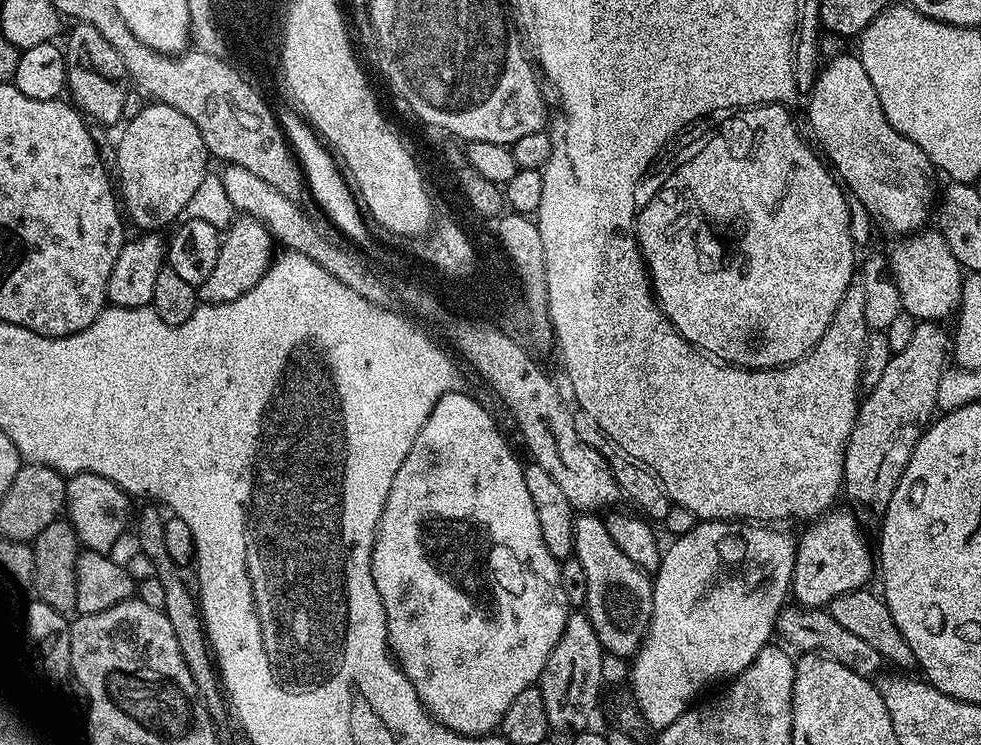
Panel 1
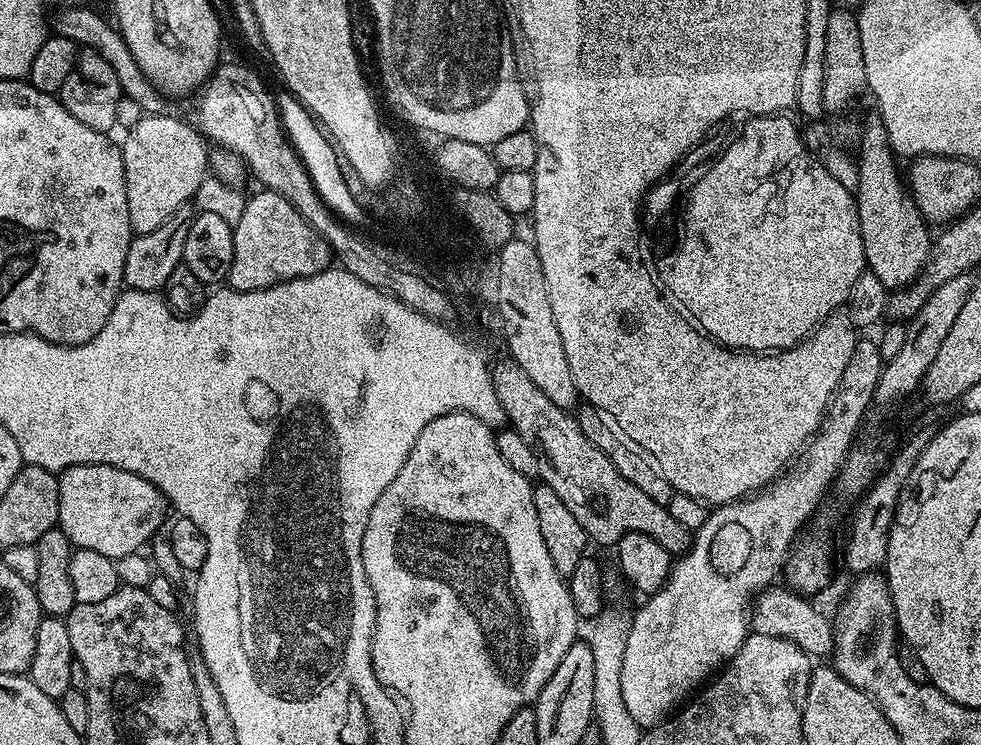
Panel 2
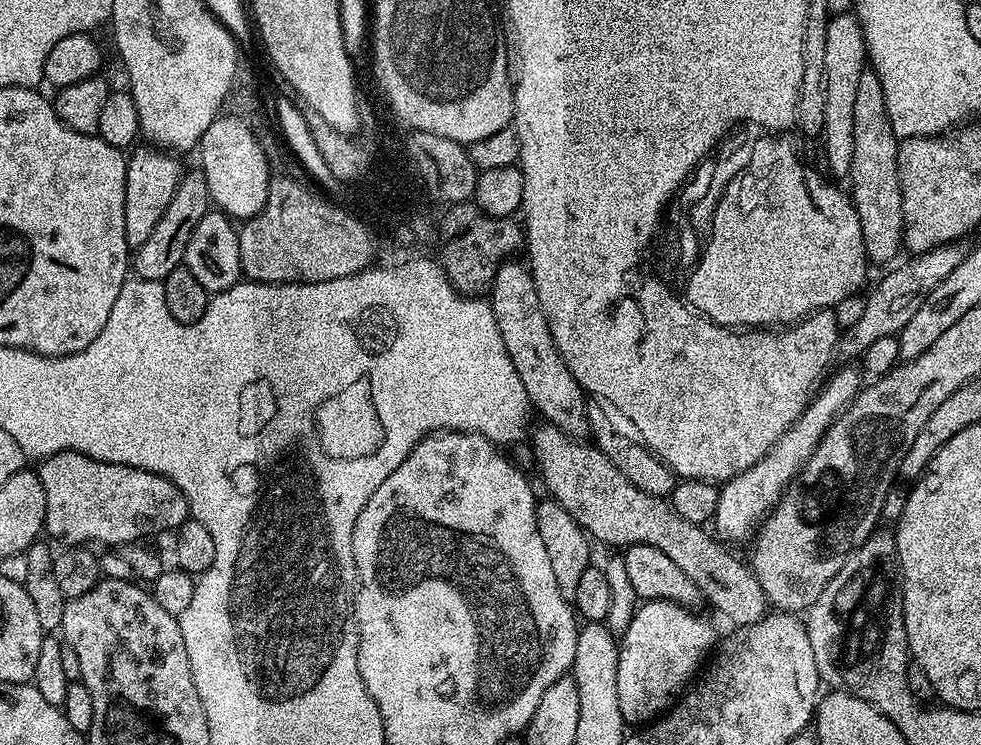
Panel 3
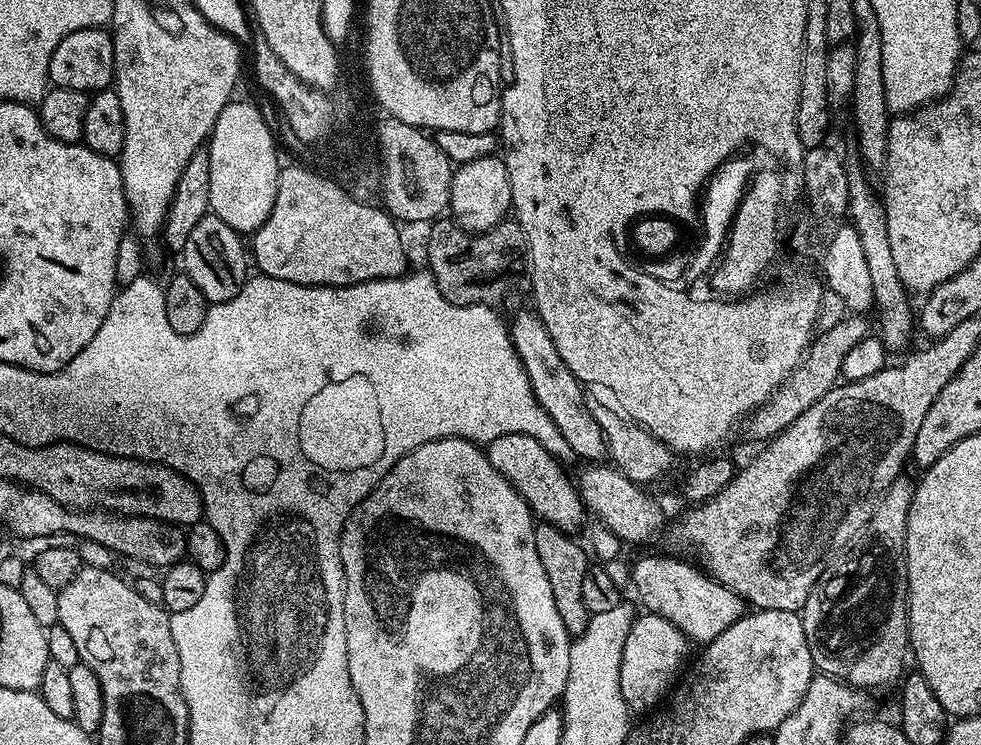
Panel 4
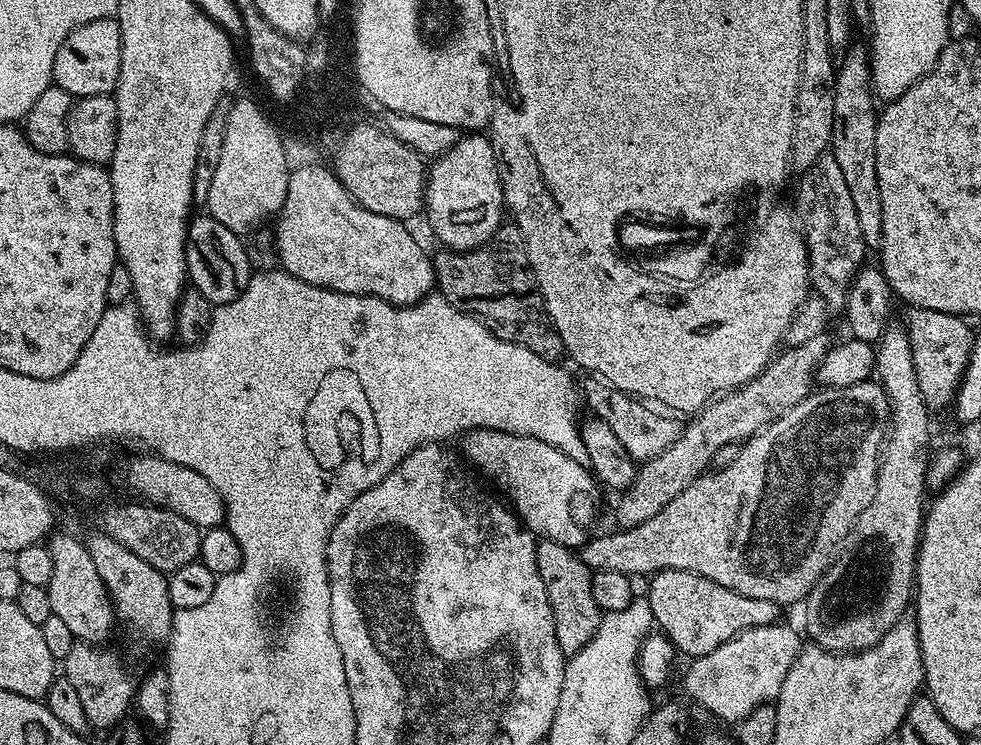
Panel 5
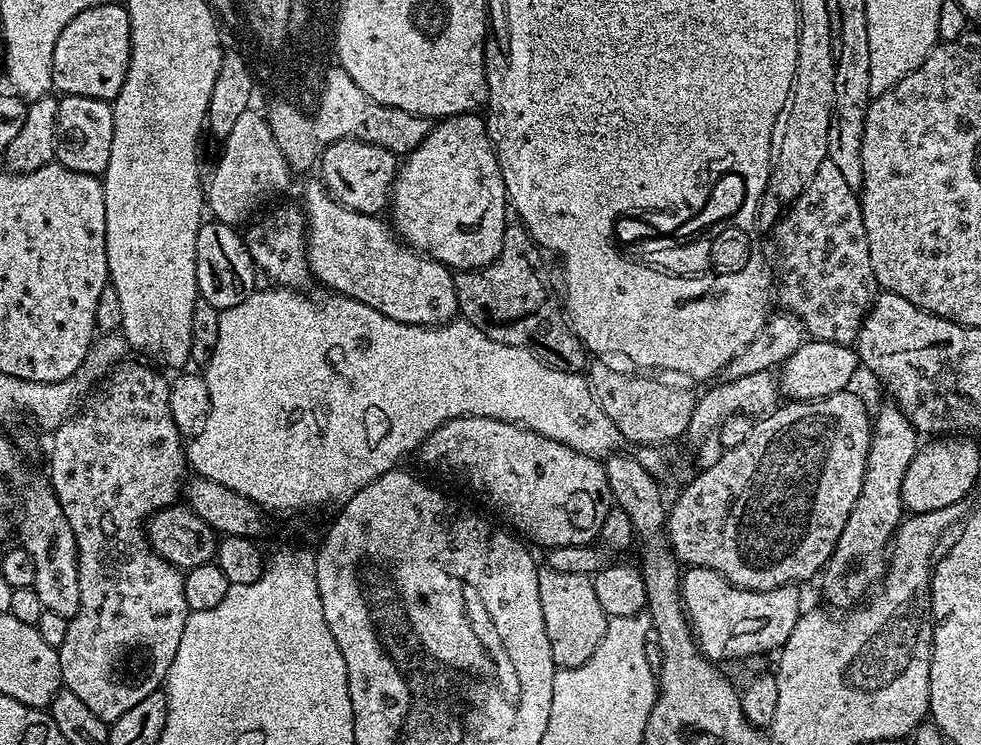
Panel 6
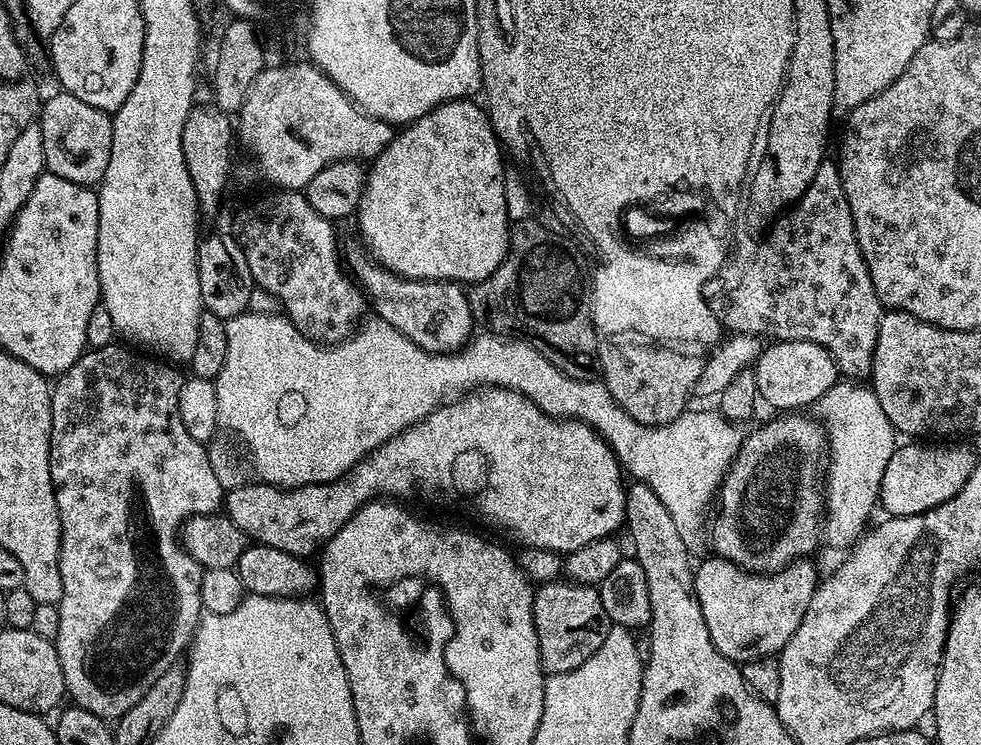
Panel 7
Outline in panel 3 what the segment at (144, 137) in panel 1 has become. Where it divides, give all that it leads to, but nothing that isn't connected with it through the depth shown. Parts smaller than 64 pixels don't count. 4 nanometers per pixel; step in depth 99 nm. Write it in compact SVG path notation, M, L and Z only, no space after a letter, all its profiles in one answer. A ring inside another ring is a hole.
M139 146L131 149L127 157L126 170L126 242L129 249L135 250L150 238L158 218L166 214L166 206L170 206L170 198L174 198L174 190L178 190L178 182L182 175L182 167L175 155L155 146ZM132 153L132 156L131 156Z

